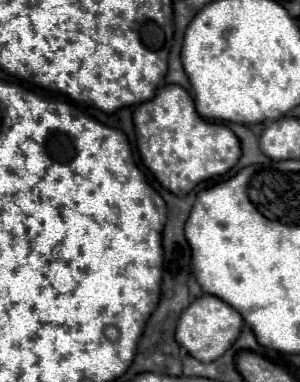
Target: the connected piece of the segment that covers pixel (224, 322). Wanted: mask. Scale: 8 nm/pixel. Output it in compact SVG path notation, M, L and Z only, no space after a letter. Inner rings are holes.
M201 296L193 304L189 304L187 310L183 310L177 330L175 330L175 340L199 362L213 362L219 356L225 354L225 350L231 348L231 344L237 340L241 332L243 320L241 314L235 308L229 308L221 298L217 296Z

